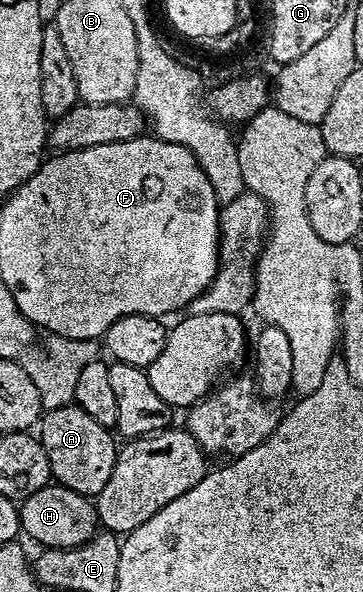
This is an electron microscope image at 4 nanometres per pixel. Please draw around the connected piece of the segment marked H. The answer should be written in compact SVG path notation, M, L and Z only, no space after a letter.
M51 482L45 488L36 490L36 494L27 496L20 504L20 528L47 548L75 548L87 544L99 531L98 510L95 501L82 496L76 490L64 488L57 482Z

